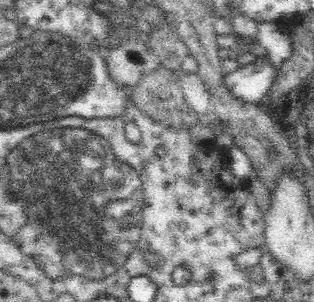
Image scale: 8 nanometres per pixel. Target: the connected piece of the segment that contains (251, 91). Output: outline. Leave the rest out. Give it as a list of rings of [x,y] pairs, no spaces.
[[[268,61],[248,64],[222,76],[221,85],[234,99],[259,104],[264,95],[271,93],[275,72]]]

